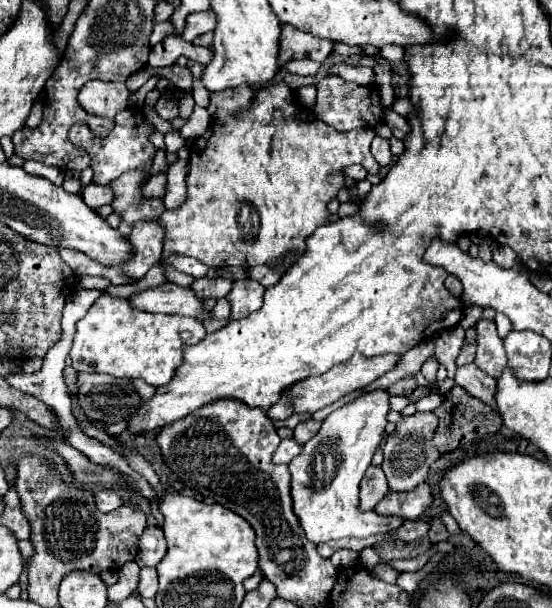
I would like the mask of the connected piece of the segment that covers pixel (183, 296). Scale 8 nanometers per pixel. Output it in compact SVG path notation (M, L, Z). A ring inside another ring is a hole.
M162 283L158 287L144 289L140 293L130 295L128 301L138 311L170 313L170 315L176 313L176 315L196 317L196 319L210 319L210 313L202 309L202 299L198 299L192 289L174 283Z

